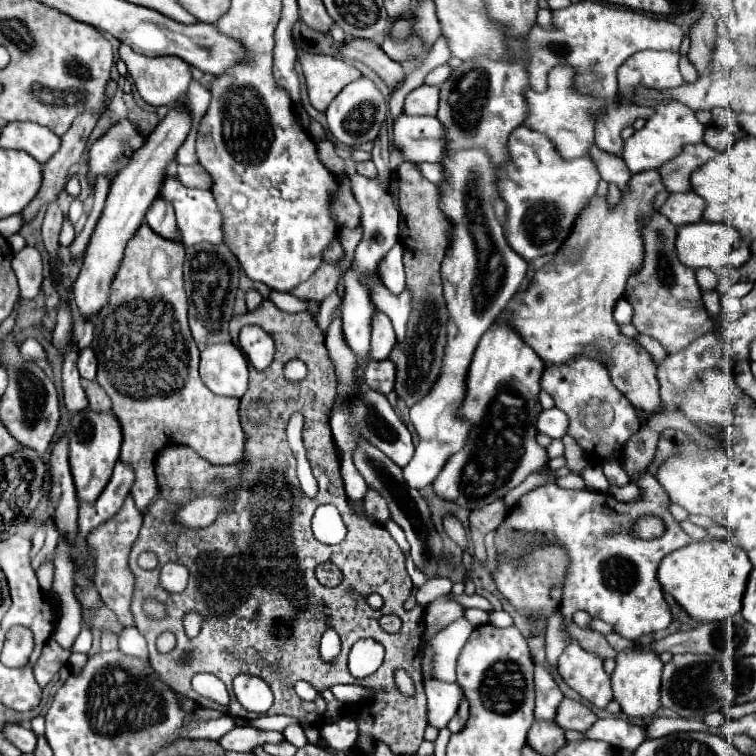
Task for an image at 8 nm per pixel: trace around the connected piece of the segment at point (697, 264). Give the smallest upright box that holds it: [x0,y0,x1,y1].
[676,223,750,271]

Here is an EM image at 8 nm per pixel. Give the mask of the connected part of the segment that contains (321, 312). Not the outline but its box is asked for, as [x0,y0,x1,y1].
[316,291,338,331]

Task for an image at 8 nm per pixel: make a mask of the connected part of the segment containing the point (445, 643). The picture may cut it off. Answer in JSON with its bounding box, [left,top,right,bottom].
[430,617,474,683]

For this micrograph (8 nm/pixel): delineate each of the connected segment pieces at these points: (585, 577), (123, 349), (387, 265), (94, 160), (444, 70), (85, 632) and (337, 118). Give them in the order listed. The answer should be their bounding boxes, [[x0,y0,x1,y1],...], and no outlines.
[[496,471,692,641],[92,223,244,513],[380,243,406,293],[88,121,142,181],[426,63,452,85],[72,629,92,653],[326,77,386,145]]

